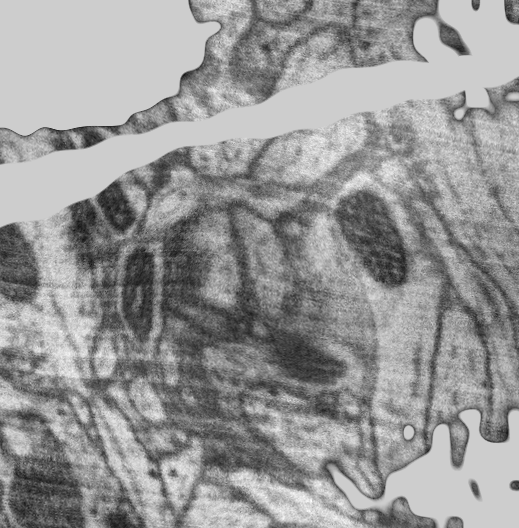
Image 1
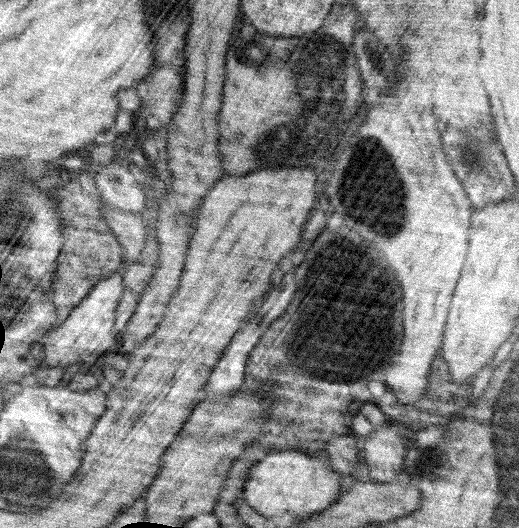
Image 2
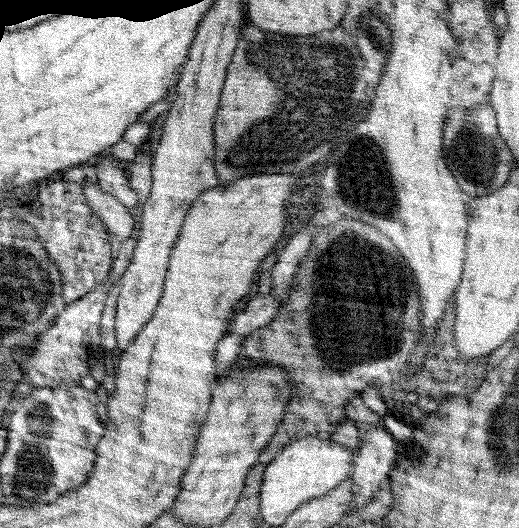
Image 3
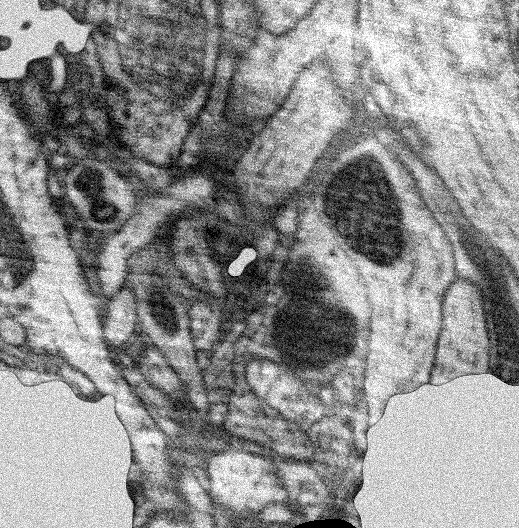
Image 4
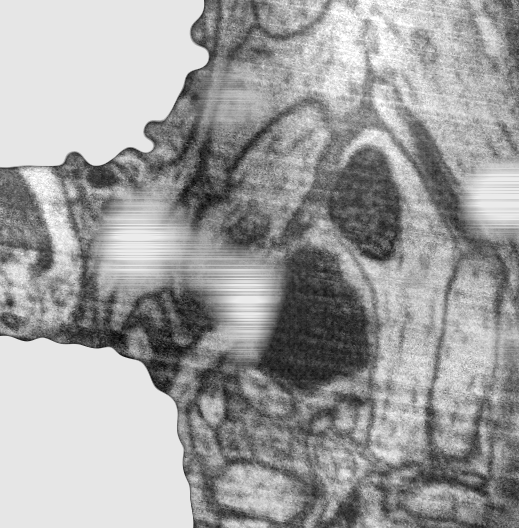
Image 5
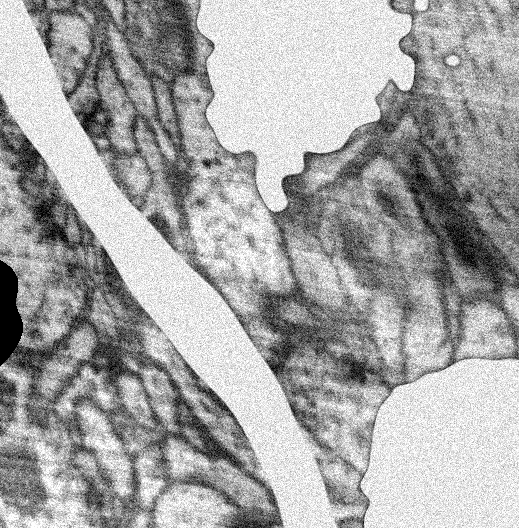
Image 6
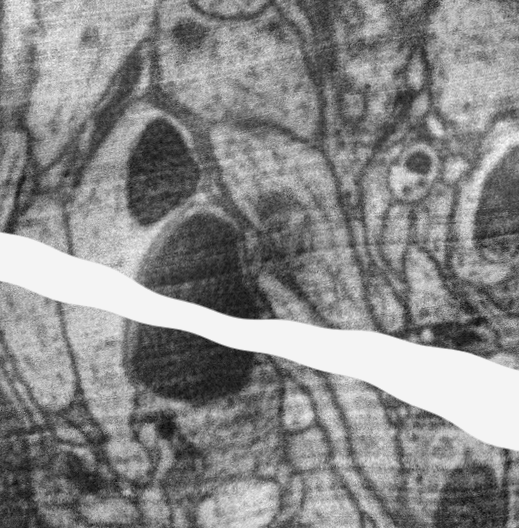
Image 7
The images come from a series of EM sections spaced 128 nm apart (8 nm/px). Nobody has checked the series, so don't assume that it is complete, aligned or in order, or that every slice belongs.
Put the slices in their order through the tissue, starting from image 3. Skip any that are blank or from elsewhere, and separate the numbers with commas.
3, 2, 7, 5, 4, 1, 6

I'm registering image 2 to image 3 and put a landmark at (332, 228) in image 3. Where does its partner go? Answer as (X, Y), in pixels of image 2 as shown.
(343, 237)

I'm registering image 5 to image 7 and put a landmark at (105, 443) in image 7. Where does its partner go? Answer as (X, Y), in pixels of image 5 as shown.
(409, 431)

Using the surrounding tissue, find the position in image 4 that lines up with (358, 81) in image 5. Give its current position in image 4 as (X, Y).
(351, 78)

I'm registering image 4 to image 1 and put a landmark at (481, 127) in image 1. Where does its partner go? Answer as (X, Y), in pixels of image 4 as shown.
(474, 112)

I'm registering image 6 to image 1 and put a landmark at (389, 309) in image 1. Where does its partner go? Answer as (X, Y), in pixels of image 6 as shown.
(406, 273)

